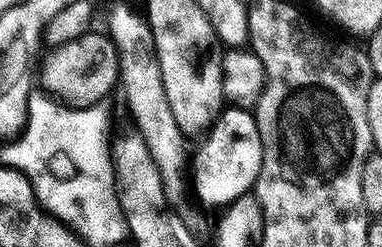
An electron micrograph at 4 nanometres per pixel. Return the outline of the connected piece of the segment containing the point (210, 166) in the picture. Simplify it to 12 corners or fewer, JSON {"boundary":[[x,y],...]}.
{"boundary":[[224,107],[193,152],[200,202],[254,189],[263,143],[254,115]]}

